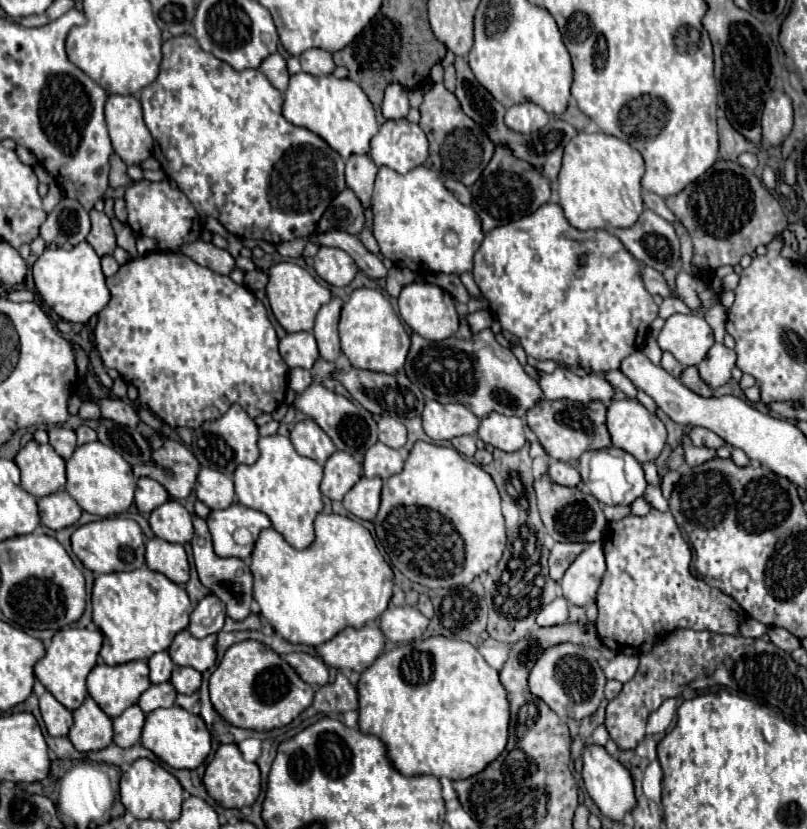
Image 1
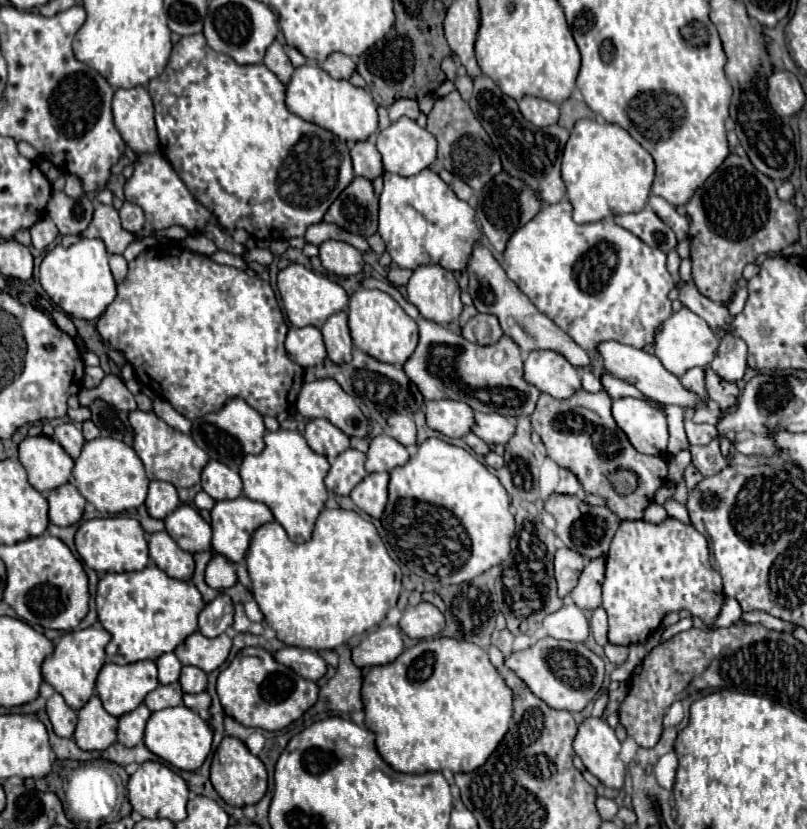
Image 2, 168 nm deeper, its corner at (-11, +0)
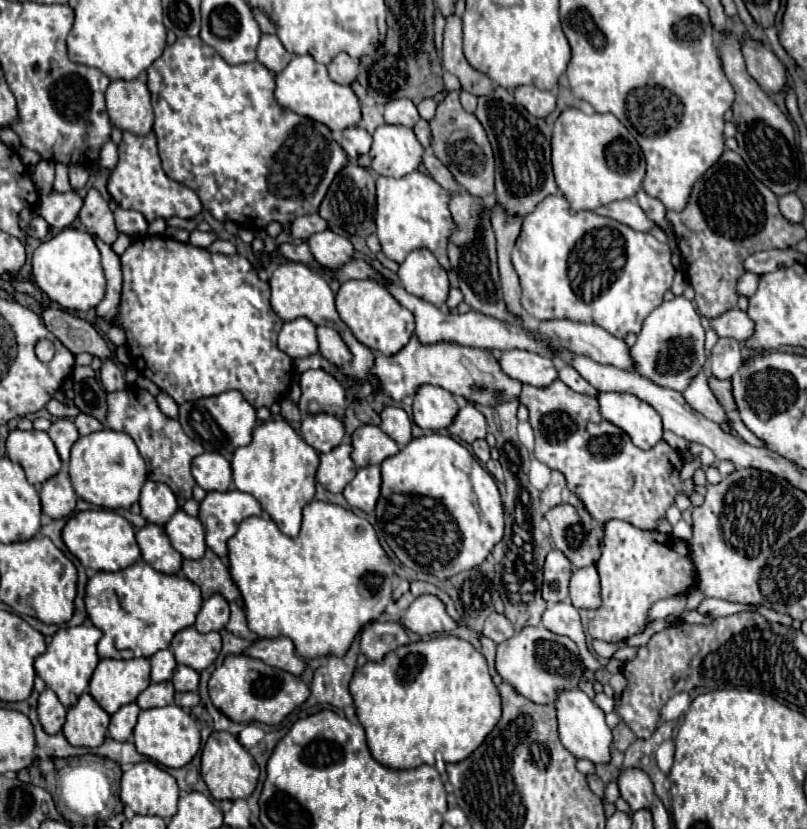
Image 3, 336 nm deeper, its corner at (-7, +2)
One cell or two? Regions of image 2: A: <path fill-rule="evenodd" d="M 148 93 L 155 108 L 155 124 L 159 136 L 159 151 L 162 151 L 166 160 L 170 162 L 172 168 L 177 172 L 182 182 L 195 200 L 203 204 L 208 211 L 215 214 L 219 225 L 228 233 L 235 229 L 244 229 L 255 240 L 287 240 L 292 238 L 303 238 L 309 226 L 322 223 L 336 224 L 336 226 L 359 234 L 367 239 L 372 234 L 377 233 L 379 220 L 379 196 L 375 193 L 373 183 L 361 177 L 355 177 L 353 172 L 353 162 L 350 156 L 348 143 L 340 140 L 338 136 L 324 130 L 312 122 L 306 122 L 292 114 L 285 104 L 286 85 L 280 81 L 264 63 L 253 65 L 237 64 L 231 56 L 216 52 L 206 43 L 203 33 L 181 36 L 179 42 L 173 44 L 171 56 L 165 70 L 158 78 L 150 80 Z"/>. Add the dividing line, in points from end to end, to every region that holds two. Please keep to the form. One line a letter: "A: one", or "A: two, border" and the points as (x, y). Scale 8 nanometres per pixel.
A: two, border (355, 177), (327, 208), (323, 215), (323, 220)

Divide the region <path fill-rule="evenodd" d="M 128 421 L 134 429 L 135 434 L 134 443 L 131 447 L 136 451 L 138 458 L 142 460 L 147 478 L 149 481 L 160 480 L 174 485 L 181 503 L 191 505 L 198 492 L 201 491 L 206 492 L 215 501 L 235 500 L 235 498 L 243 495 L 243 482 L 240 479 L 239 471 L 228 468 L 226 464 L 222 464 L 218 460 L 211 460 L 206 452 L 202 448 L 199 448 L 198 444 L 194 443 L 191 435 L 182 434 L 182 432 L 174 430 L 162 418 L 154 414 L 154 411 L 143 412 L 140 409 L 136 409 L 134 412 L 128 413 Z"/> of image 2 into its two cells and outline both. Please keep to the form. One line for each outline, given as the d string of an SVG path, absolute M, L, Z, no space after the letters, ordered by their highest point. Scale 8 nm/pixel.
M140 409L128 413L128 421L134 429L134 443L131 445L146 471L149 481L160 480L176 487L181 503L191 505L198 492L203 491L201 474L210 457L194 443L191 435L182 434L171 428L154 411L143 412Z
M209 460L201 474L203 491L215 501L235 500L243 495L239 471L228 468L218 460Z

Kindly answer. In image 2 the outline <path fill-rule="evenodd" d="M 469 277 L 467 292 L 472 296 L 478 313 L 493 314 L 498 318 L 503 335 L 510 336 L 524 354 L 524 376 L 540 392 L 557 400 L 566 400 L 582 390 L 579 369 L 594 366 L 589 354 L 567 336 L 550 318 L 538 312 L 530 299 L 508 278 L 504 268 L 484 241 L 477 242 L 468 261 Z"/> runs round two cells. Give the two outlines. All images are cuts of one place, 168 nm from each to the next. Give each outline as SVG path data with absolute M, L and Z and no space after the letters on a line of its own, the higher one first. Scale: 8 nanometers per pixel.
M479 241L474 246L466 271L469 277L467 292L472 296L473 305L476 306L478 313L496 316L503 335L510 336L518 344L521 353L527 354L534 349L552 350L561 353L578 369L594 366L595 363L589 354L575 344L574 340L571 340L550 318L538 312L516 283L508 278L500 260L495 257L492 248L486 242Z
M534 349L524 354L524 376L540 392L557 400L566 400L582 390L578 368L559 352Z

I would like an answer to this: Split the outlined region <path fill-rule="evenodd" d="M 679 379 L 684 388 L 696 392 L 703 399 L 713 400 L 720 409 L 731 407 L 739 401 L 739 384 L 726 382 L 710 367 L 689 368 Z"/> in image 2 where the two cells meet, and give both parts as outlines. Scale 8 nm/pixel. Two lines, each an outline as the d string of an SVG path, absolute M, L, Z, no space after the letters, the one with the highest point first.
M705 367L689 368L686 373L679 376L679 379L684 388L696 392L703 399L707 399L705 389Z
M705 367L705 389L707 400L713 400L720 409L733 406L740 397L740 386L737 383L726 382L715 374L710 367Z

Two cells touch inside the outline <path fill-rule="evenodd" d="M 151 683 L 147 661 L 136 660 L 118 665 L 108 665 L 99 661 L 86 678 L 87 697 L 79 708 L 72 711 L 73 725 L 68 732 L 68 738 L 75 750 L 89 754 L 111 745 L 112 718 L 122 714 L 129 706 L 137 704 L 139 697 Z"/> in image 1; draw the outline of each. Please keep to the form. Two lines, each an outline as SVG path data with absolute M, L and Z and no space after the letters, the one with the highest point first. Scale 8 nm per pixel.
M139 660L118 665L99 661L86 678L88 695L110 718L137 704L151 683L147 661Z
M90 695L72 714L73 725L68 738L75 750L89 754L103 750L113 743L112 718L99 708Z

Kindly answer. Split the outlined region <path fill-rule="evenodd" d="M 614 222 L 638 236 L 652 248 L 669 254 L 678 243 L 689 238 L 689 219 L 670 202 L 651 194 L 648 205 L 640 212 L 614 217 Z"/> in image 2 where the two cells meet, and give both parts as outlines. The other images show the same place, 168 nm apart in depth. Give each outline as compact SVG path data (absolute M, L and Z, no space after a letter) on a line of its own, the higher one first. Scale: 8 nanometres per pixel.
M651 194L648 199L648 206L658 213L662 221L670 225L670 228L674 230L677 240L680 244L686 242L689 238L689 219L686 215L675 207L670 202L661 198L661 196L656 196Z
M648 205L640 212L618 215L613 220L618 226L638 236L647 246L658 248L664 254L676 249L679 243L670 225L662 221L658 213Z

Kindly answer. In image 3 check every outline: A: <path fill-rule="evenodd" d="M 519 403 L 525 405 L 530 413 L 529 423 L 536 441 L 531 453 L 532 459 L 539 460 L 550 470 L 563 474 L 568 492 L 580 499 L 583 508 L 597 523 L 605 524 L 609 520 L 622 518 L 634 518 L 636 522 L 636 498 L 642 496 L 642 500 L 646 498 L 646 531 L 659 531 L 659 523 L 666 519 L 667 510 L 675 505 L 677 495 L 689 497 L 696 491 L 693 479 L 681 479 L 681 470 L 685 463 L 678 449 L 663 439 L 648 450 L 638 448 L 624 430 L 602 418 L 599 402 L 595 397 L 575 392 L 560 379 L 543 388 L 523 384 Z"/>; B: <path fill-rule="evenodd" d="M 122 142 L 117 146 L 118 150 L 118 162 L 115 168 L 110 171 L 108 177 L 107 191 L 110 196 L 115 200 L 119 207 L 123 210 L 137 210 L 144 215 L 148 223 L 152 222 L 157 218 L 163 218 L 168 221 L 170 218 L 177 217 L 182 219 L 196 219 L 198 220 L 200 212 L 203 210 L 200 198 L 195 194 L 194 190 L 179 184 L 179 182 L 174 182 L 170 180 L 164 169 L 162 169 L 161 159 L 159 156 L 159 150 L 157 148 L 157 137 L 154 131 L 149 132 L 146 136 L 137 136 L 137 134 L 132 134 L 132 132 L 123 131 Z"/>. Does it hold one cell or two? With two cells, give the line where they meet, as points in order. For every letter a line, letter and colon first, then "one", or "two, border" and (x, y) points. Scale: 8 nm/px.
A: one
B: one

